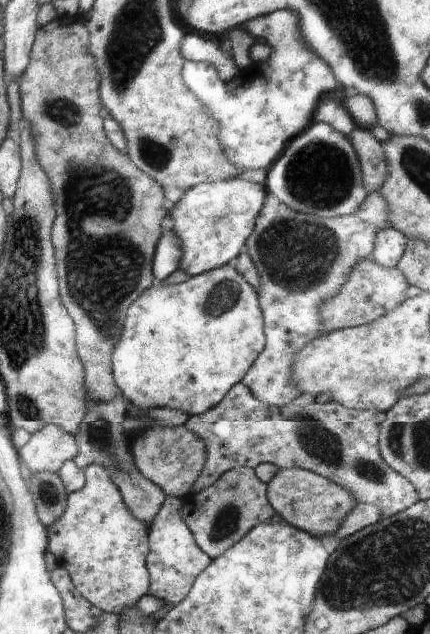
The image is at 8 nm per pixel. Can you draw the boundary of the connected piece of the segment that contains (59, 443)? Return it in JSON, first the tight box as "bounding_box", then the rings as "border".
{"bounding_box":[18,424,77,473],"border":[[[53,424],[33,433],[27,444],[18,449],[31,472],[58,473],[63,462],[73,461],[77,454],[74,436]]]}

